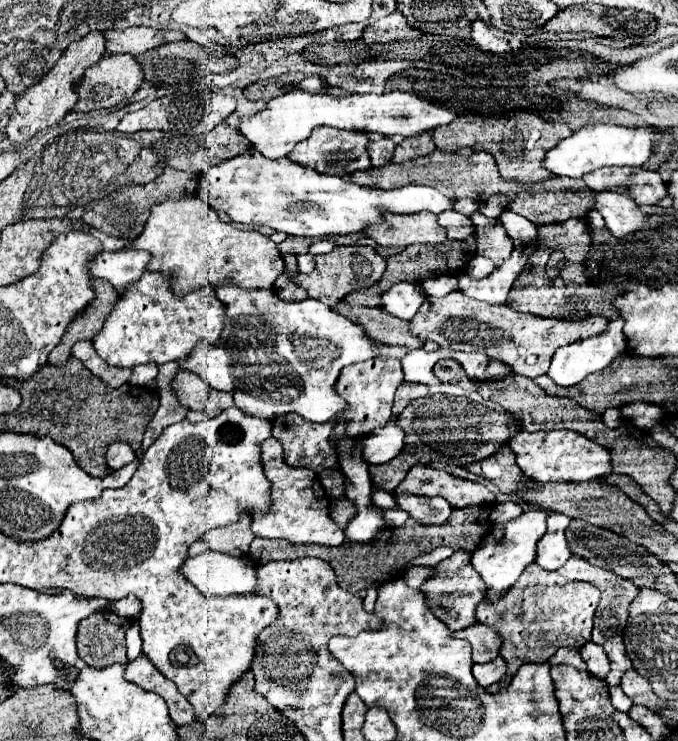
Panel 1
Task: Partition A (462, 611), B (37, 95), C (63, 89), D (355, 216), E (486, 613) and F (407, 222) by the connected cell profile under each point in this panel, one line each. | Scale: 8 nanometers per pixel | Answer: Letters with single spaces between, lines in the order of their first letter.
A
B C
D
E
F

